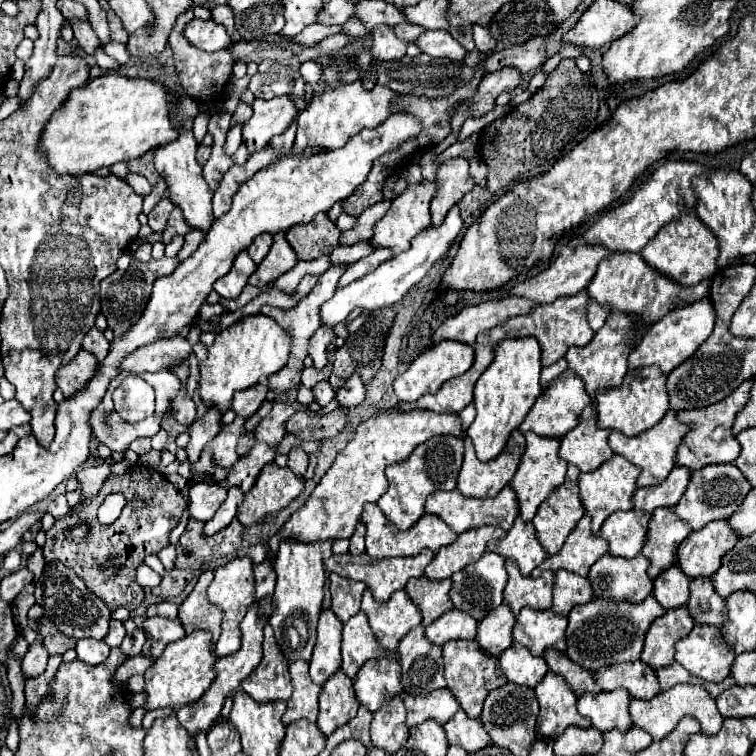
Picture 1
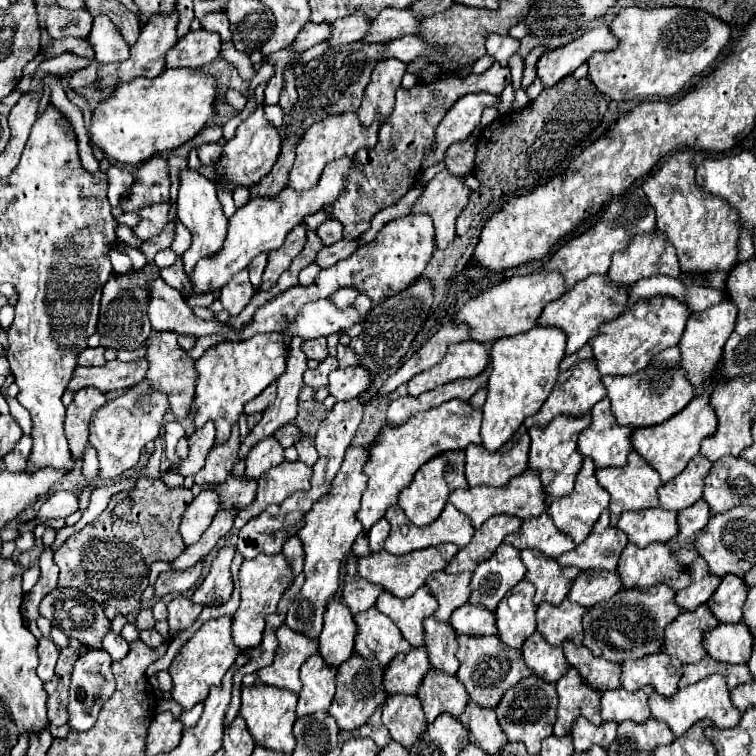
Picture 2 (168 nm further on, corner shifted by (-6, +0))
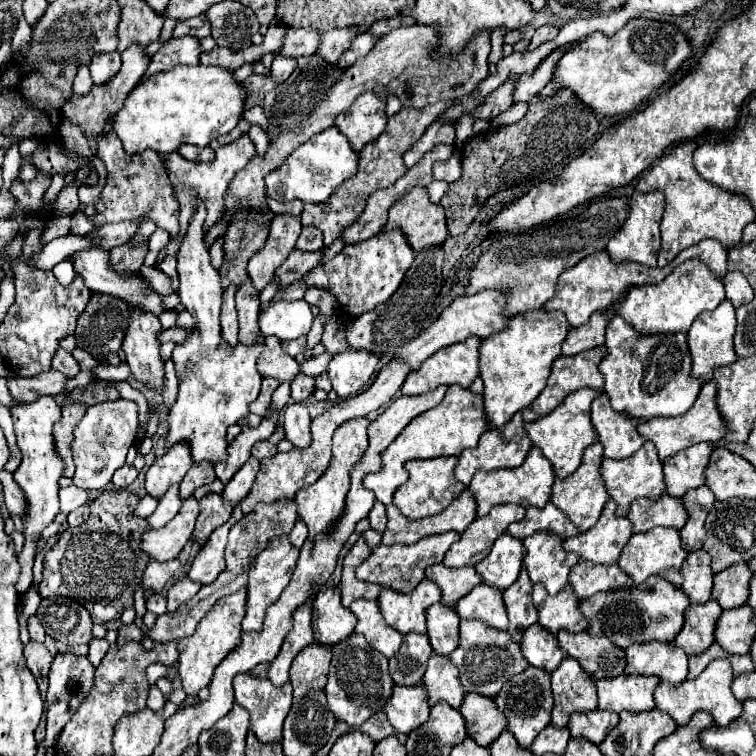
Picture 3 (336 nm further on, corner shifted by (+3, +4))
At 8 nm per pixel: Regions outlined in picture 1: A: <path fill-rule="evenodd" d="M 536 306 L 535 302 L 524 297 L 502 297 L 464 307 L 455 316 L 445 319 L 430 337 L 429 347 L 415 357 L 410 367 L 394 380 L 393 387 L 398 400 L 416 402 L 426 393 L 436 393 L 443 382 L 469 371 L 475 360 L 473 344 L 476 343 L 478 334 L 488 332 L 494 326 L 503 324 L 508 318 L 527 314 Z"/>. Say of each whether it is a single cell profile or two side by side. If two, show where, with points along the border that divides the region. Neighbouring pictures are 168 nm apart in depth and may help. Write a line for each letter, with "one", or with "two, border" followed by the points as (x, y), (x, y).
A: two, border (429, 345), (438, 343), (442, 339), (453, 339), (472, 345)

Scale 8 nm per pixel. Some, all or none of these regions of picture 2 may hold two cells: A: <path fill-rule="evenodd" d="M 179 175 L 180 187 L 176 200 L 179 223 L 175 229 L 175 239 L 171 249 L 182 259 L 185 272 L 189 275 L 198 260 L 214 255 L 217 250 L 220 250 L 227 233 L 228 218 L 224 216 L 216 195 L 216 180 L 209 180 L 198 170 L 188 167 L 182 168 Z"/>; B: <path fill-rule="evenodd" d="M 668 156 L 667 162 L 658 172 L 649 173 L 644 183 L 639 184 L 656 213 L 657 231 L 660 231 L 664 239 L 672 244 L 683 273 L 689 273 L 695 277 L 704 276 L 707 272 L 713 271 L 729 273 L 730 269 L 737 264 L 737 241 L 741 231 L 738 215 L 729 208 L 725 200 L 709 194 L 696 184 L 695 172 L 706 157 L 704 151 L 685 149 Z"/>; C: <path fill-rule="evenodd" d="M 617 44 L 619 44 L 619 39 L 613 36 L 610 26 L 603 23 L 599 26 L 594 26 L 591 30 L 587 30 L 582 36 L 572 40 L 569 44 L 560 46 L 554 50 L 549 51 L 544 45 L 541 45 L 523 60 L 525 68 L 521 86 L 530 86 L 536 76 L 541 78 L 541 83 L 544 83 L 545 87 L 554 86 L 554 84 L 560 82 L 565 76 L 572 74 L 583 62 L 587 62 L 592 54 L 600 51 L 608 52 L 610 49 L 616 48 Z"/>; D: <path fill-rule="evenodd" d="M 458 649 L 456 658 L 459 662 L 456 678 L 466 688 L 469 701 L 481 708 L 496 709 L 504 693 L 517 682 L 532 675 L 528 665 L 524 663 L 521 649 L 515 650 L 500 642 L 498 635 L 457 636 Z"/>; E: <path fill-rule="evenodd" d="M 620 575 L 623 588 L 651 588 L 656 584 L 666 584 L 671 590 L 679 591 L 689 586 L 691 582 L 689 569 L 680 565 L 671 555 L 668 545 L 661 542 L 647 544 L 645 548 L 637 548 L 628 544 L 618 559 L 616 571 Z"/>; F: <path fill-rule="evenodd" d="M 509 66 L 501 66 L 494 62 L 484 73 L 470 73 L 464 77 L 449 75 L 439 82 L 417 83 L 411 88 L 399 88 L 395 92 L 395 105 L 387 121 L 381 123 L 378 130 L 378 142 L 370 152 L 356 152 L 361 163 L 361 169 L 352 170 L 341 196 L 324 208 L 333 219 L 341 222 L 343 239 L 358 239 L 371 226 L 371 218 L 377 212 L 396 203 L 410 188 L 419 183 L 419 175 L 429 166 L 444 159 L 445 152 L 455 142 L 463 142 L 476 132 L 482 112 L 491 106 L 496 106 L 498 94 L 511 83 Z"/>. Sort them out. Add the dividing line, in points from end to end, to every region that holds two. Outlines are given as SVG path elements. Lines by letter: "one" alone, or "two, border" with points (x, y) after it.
A: two, border (179, 222), (189, 231), (190, 235), (190, 244), (179, 257)
B: one
C: two, border (548, 50), (535, 63), (535, 73), (537, 75)
D: one
E: one
F: two, border (497, 95), (490, 91), (462, 95), (435, 128), (436, 147), (421, 161), (422, 170)

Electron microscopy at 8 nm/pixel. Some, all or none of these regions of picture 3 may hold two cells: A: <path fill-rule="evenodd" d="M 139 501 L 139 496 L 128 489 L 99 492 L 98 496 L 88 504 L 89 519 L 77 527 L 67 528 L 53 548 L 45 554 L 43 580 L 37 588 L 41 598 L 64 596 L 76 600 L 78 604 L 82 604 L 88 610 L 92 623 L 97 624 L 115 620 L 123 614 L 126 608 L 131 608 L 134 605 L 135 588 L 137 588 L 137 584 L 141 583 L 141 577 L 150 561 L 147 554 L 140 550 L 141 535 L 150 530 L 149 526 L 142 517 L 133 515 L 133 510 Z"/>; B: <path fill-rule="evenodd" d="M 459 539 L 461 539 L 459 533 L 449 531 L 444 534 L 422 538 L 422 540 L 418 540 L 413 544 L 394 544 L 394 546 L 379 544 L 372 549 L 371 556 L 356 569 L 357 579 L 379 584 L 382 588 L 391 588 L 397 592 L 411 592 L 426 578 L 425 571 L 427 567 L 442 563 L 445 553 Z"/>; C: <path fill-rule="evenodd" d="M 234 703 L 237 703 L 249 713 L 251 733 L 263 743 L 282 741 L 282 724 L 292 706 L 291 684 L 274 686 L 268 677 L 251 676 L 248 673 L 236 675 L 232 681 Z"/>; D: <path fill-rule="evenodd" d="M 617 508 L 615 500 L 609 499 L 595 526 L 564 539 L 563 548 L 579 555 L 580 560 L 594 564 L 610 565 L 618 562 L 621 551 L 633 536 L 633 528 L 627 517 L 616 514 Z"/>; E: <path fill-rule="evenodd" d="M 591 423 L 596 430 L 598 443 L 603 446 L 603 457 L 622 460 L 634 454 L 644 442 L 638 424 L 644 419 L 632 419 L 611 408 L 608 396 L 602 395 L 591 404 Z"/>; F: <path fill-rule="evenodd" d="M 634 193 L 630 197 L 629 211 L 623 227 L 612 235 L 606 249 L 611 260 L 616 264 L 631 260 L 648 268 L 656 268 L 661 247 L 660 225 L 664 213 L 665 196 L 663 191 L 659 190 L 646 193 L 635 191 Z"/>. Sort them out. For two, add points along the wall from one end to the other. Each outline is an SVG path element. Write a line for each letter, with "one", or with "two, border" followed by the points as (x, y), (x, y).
A: one
B: one
C: one
D: one
E: one
F: one

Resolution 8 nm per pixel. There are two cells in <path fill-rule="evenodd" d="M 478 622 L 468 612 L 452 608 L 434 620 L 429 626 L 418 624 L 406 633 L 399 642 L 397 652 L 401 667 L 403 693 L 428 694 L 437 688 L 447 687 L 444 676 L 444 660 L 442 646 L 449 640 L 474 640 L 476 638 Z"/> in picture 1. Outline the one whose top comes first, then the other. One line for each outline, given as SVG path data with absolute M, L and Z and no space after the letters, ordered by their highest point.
M452 608L425 626L427 640L442 647L449 640L474 640L476 638L478 622L468 612Z
M418 624L401 638L397 652L404 694L428 694L447 687L443 649L427 640L424 624Z

